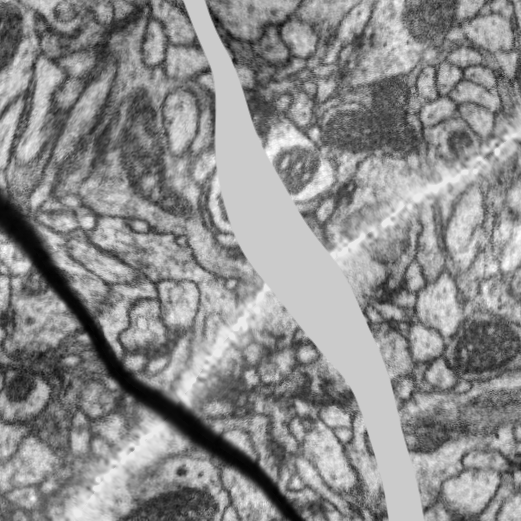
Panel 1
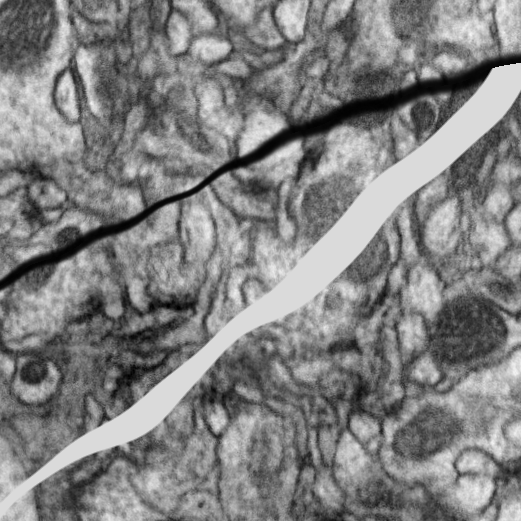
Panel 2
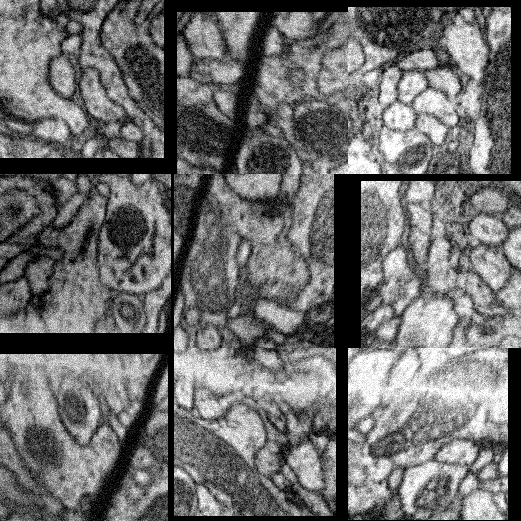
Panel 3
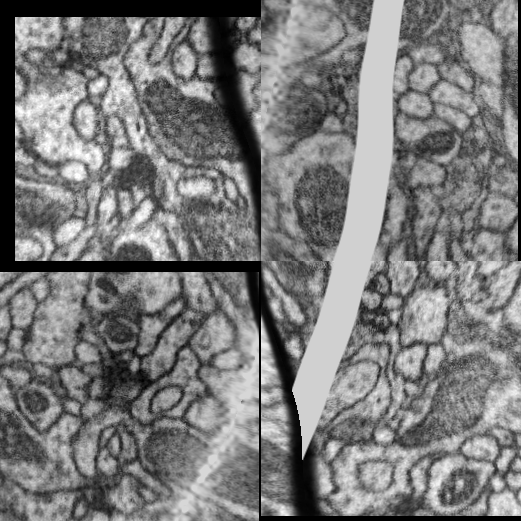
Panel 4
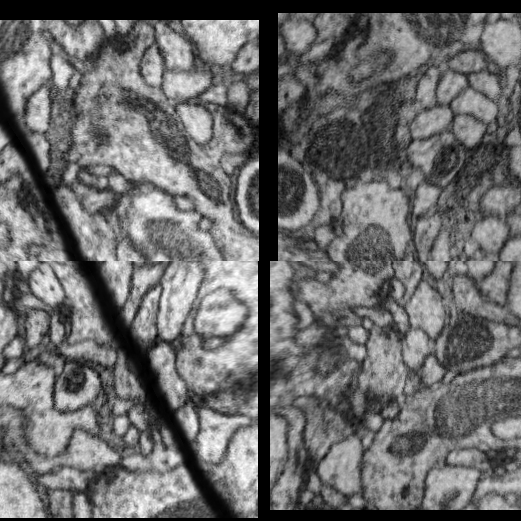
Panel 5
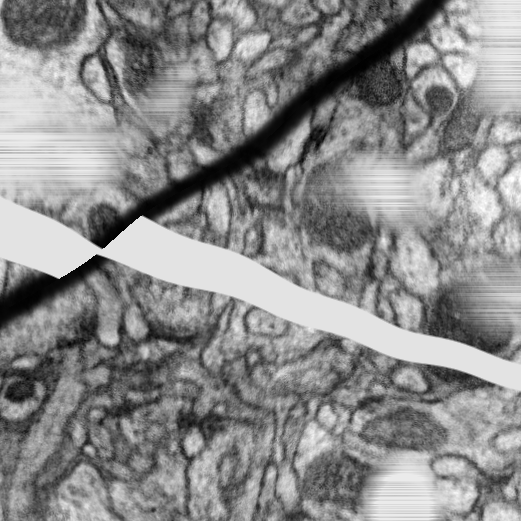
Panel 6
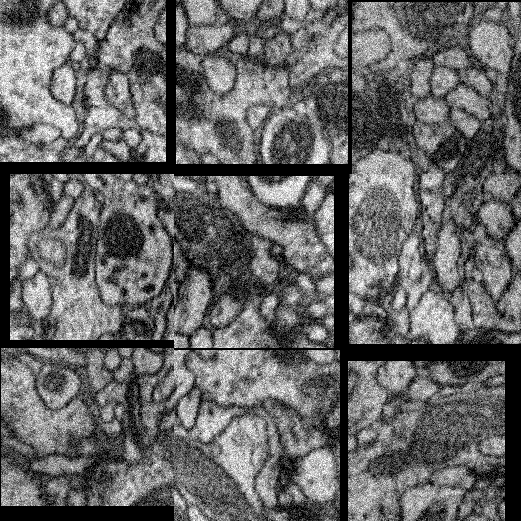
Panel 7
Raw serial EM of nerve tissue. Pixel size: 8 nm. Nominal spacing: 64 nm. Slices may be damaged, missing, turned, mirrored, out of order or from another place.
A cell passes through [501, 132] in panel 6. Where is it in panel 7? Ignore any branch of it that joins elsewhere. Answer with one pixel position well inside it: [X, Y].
[503, 186]

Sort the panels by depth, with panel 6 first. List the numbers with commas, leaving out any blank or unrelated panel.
6, 2, 1, 5, 7, 3, 4

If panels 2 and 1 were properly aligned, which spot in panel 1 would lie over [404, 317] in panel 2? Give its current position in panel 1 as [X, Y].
[419, 319]

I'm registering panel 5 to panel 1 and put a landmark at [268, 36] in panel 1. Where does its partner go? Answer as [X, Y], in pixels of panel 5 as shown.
[244, 49]

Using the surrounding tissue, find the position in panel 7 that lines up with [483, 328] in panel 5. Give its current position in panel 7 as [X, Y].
[500, 337]

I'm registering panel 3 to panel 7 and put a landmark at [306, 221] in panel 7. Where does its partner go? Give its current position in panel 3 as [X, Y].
[277, 216]

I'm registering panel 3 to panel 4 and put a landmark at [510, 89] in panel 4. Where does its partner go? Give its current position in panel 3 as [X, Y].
[494, 98]

